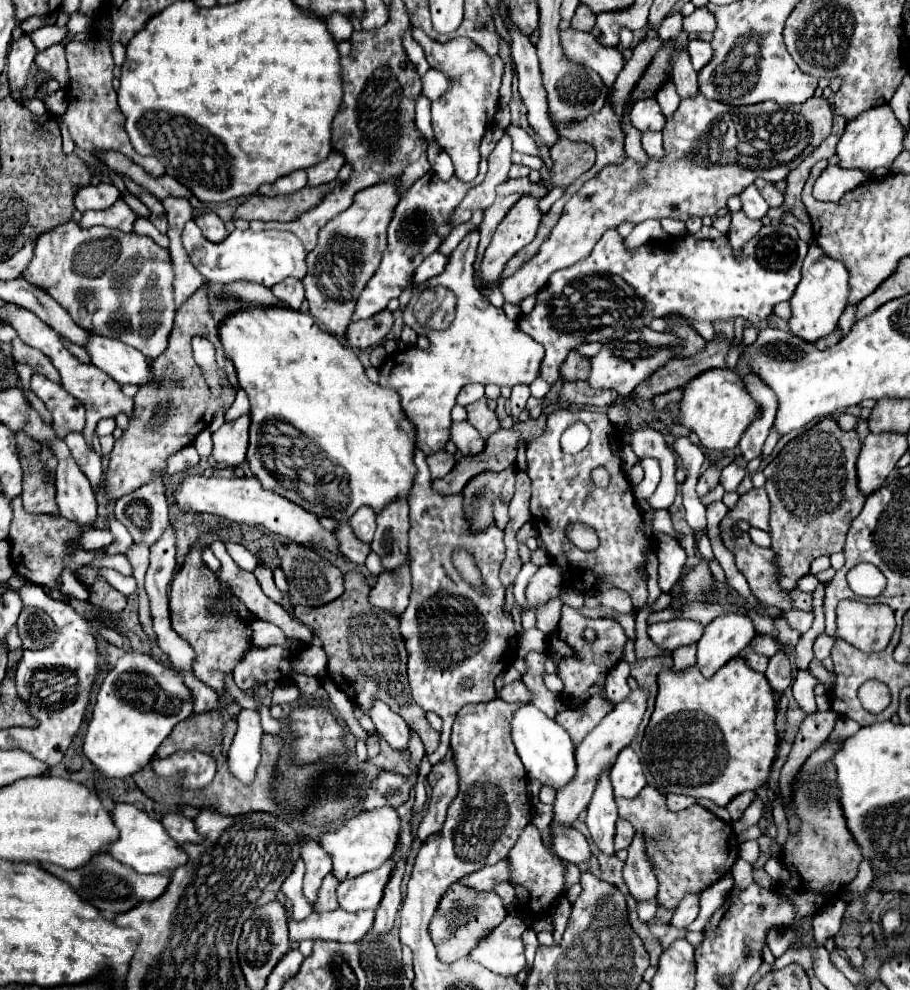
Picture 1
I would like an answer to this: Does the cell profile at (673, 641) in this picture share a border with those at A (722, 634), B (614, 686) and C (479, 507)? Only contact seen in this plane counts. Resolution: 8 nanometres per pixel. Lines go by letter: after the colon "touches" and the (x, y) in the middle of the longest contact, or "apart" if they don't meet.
A: touches (701, 636)
B: apart
C: apart

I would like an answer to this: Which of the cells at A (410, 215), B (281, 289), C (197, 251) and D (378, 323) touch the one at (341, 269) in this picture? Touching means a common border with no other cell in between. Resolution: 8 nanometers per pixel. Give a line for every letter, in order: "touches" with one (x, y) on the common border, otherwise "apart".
A: touches (380, 259)
B: touches (303, 288)
C: touches (306, 265)
D: touches (347, 329)

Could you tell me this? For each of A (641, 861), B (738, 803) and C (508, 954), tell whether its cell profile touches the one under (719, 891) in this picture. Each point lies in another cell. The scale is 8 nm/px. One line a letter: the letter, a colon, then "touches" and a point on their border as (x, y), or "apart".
A: apart
B: apart
C: apart

